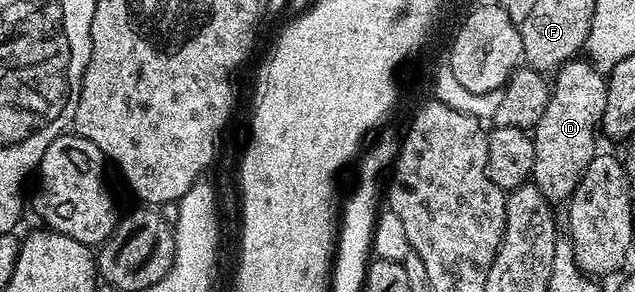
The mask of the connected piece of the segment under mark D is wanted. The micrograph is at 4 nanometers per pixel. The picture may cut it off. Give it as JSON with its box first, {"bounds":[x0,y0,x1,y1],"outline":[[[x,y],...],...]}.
{"bounds":[531,58,607,202],"outline":[[[576,58],[567,61],[562,68],[554,73],[553,83],[550,85],[551,97],[545,114],[541,114],[541,122],[537,122],[533,129],[535,142],[535,161],[531,171],[531,180],[545,194],[545,198],[552,202],[567,202],[575,187],[581,182],[589,162],[597,154],[595,148],[595,132],[600,131],[605,114],[605,98],[607,97],[607,81],[604,73],[594,67],[590,59]]]}

